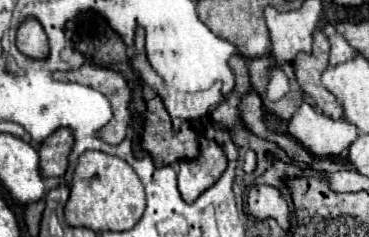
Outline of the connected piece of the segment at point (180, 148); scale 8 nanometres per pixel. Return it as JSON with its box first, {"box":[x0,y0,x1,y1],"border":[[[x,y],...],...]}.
{"box":[142,96,199,166],"border":[[[156,96],[148,102],[142,148],[150,152],[156,166],[194,159],[199,154],[199,144],[198,136],[192,129],[190,123],[185,122],[180,130],[174,131],[164,102]]]}

